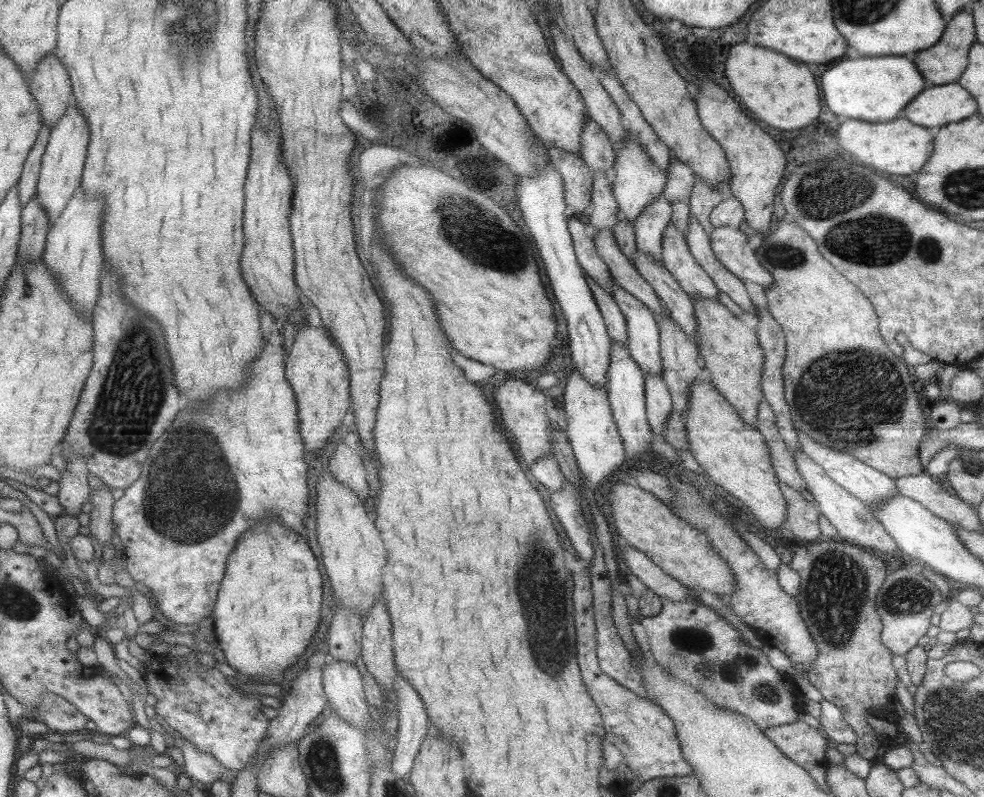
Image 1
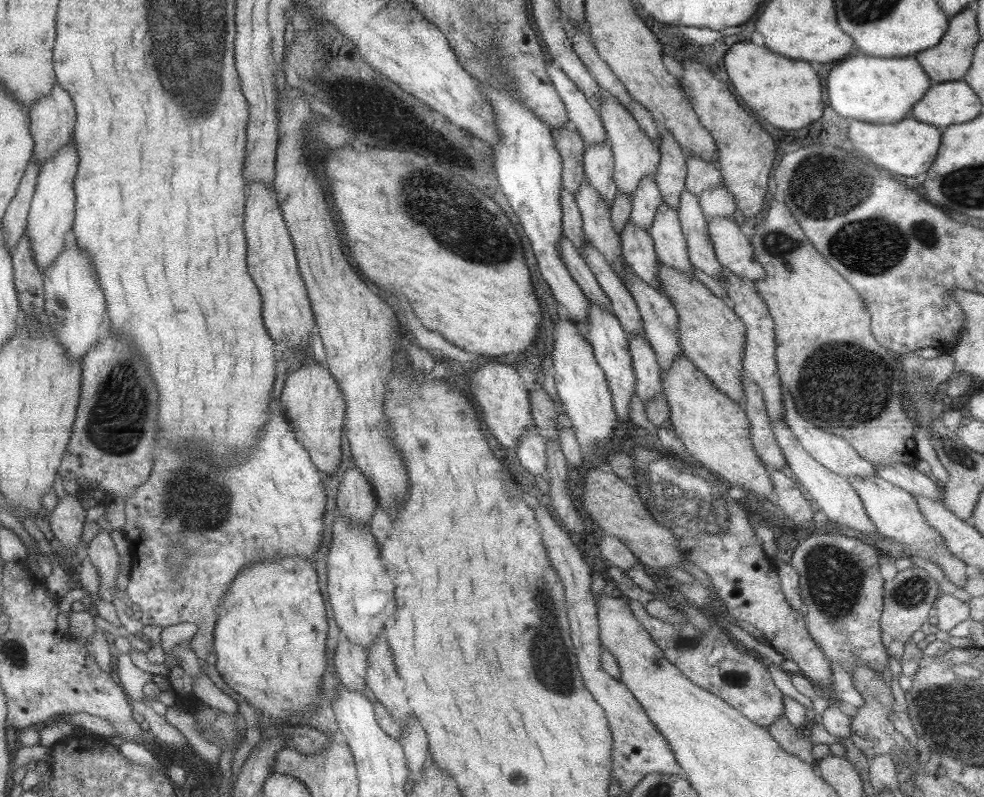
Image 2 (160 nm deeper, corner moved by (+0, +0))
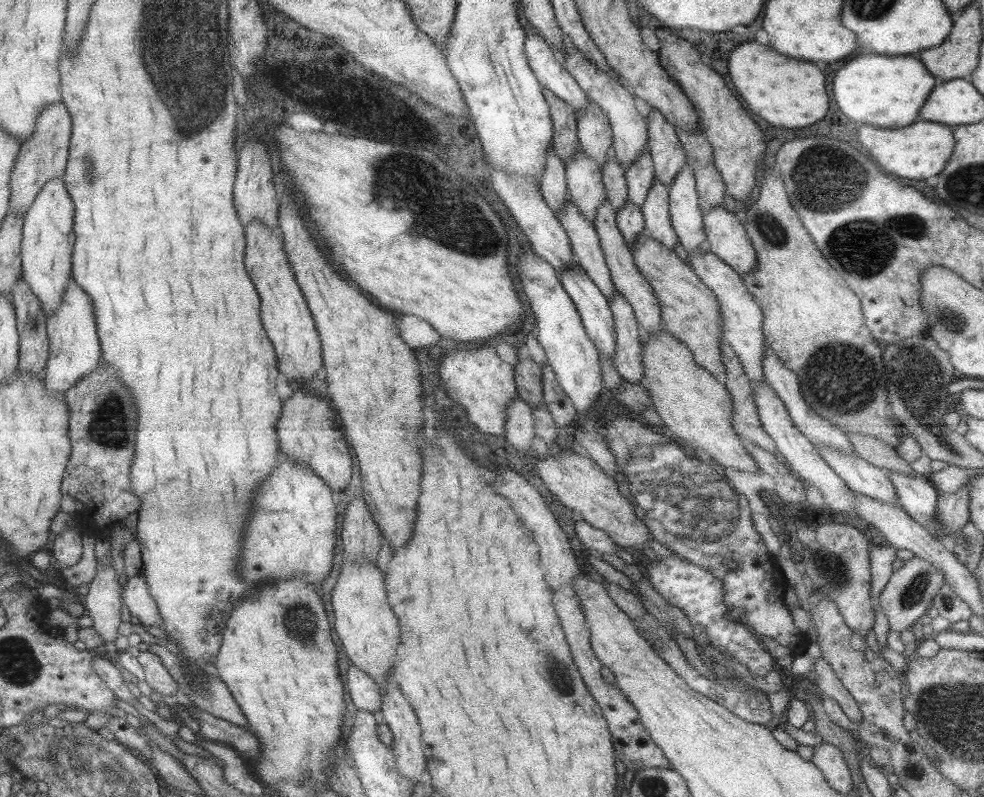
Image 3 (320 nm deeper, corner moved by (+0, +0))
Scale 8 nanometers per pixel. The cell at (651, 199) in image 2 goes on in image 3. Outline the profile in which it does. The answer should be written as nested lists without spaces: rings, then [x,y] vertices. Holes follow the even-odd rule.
[[[645,147],[624,170],[628,199],[638,207],[644,201],[654,179],[654,168],[649,148]]]

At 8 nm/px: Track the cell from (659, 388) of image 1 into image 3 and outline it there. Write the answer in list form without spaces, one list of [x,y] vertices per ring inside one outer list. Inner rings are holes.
[[[613,291],[607,304],[615,331],[615,346],[611,363],[623,379],[638,384],[644,377],[640,351],[646,338],[640,334],[630,304],[619,293]]]

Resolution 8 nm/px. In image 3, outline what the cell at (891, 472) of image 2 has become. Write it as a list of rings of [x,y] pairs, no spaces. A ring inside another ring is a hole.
[[[847,433],[845,435],[856,455],[869,462],[869,464],[885,469],[886,472],[893,471],[929,480],[929,476],[913,475],[909,463],[896,453],[894,446],[889,446],[878,438],[861,433]]]

